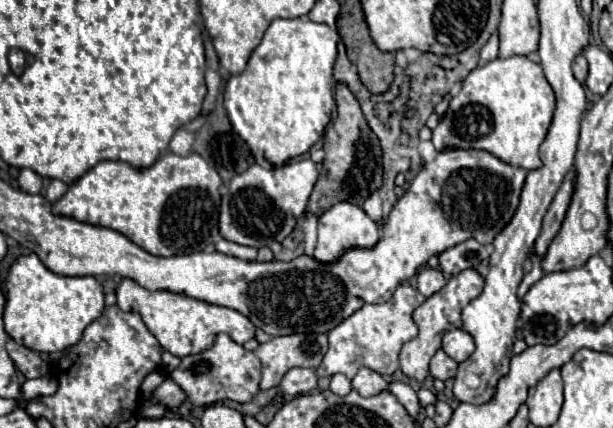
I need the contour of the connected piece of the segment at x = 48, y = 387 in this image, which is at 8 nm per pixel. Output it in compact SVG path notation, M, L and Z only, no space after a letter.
M53 376L33 378L21 386L21 400L33 400L39 396L47 396L47 394L53 394L55 390L57 390L57 380Z

